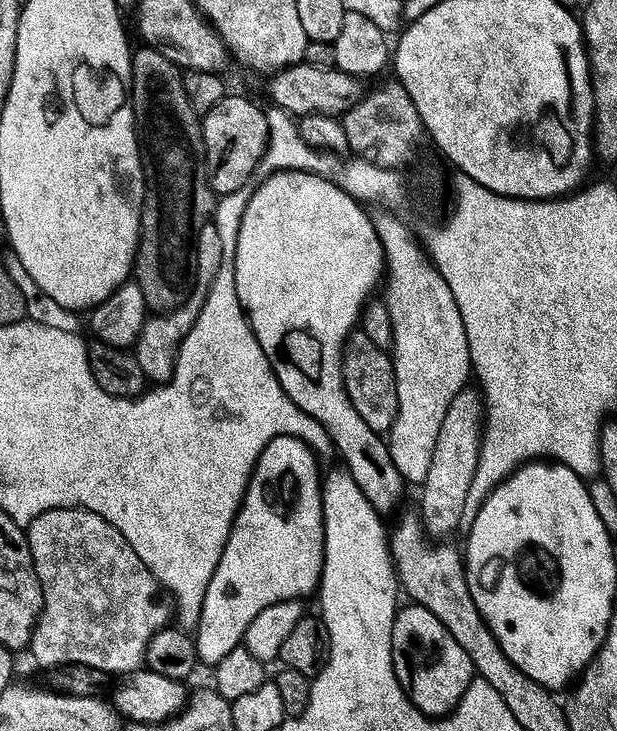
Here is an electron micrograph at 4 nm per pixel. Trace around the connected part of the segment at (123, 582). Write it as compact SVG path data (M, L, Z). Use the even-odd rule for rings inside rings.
M85 508L46 510L26 525L26 535L44 595L44 605L32 632L30 653L33 658L44 670L59 668L62 664L81 664L109 674L127 674L141 667L150 638L158 630L169 627L170 604L160 581L150 574L142 558L134 554L134 546L130 546L106 518Z

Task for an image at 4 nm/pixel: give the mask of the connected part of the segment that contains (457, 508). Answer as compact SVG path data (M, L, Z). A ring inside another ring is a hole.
M465 386L450 402L434 442L434 454L430 454L430 470L420 492L418 515L424 522L424 531L432 538L448 538L465 519L466 490L474 482L474 470L480 457L480 438L482 435L482 396L475 387Z

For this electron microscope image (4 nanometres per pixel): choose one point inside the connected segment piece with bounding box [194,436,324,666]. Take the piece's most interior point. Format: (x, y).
(275, 550)

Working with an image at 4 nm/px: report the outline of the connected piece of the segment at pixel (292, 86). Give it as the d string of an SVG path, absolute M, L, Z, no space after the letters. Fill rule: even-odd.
M301 62L292 64L288 68L281 68L271 77L268 92L272 95L271 103L275 107L283 108L293 117L299 118L306 114L318 114L339 117L349 112L365 95L361 81L357 77L341 72L335 66L319 68L316 64Z

